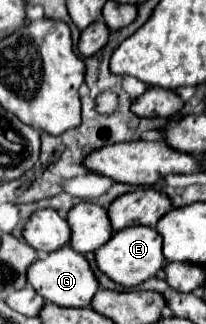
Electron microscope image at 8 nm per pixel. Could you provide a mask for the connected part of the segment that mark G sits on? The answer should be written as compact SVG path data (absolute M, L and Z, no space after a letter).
M69 246L59 248L57 252L51 252L41 260L35 260L31 268L27 268L27 284L33 286L35 292L39 292L45 300L55 302L57 306L65 306L65 308L89 308L91 298L95 296L99 288L99 282L93 270L89 268L85 256L81 256Z

